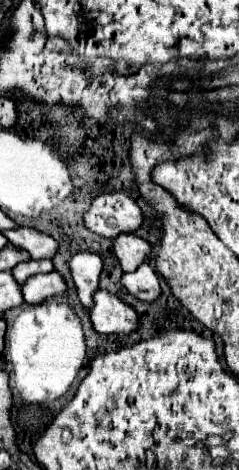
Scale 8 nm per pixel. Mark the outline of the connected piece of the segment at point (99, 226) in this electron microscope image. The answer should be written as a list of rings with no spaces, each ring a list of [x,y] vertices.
[[[102,193],[84,213],[84,227],[108,239],[116,233],[134,233],[142,223],[142,211],[128,193]]]

